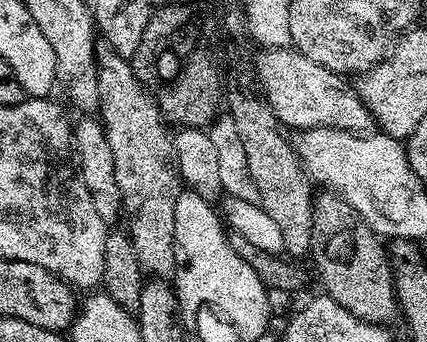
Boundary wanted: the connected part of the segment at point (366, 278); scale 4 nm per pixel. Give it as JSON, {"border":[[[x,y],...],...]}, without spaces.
{"border":[[[321,191],[313,199],[311,258],[317,264],[321,285],[339,307],[351,311],[361,321],[382,320],[381,313],[398,312],[390,258],[382,238],[371,231],[363,218],[338,193]]]}

